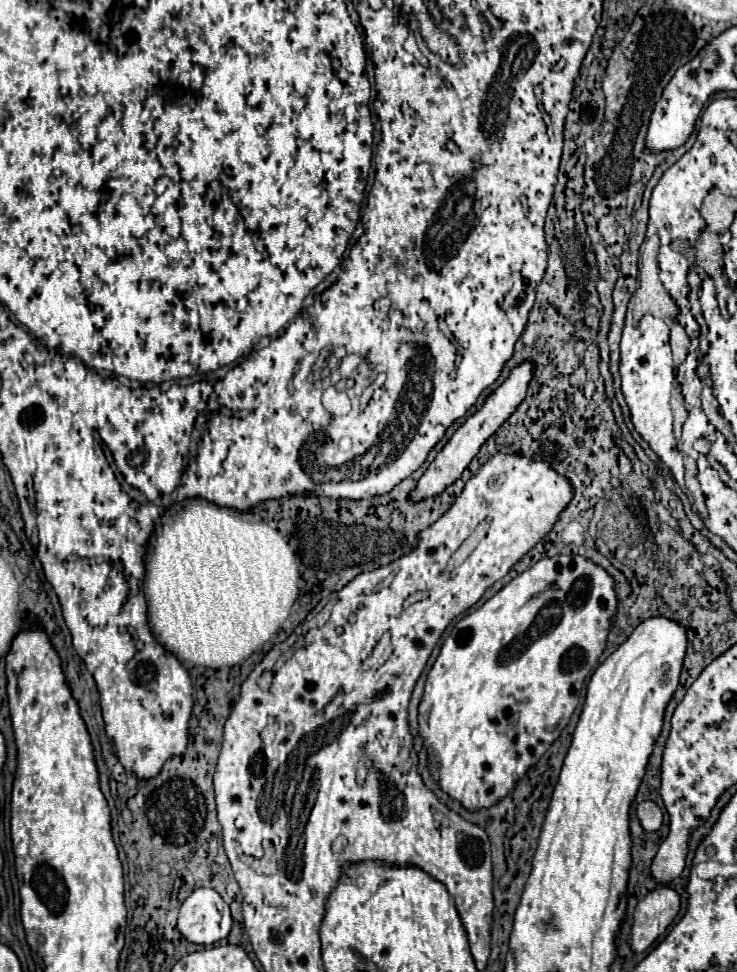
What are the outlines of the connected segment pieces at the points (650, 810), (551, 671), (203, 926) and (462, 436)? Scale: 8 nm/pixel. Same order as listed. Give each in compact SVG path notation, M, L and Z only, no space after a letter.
M649 800L637 804L635 814L637 814L641 826L643 826L645 830L649 830L649 832L651 832L651 830L659 830L659 826L661 826L661 822L663 822L663 814L661 814L659 806L657 806L655 802L649 802Z
M553 556L539 560L535 566L525 570L523 574L515 576L507 586L503 586L493 598L489 598L479 610L473 610L471 614L463 616L449 632L449 636L443 640L441 652L433 664L433 668L427 674L425 680L425 692L419 704L419 736L423 740L423 748L429 758L429 772L435 782L439 782L441 790L447 792L455 802L459 802L463 808L477 812L483 808L491 808L505 796L509 796L517 782L527 774L529 768L533 768L539 758L549 750L549 746L559 738L563 728L567 726L571 714L575 712L575 706L579 702L581 688L587 680L587 676L593 672L597 666L599 656L605 650L607 634L611 628L611 616L615 614L617 598L613 590L613 578L597 564L593 564L587 558L581 556Z
M197 888L179 910L177 928L193 944L215 944L231 930L231 912L213 888Z
M523 362L519 366L515 366L511 370L511 376L485 400L483 408L473 414L453 436L451 440L443 446L443 450L435 456L435 460L429 464L429 468L425 470L425 474L421 476L421 480L417 482L417 486L411 490L409 494L409 500L411 502L421 502L421 500L427 500L427 498L433 498L437 494L441 494L447 486L451 486L455 480L461 478L463 470L469 466L469 462L477 456L479 448L483 446L483 442L515 412L515 408L519 406L519 402L525 398L525 392L527 392L527 384L533 376L533 364L529 362Z

